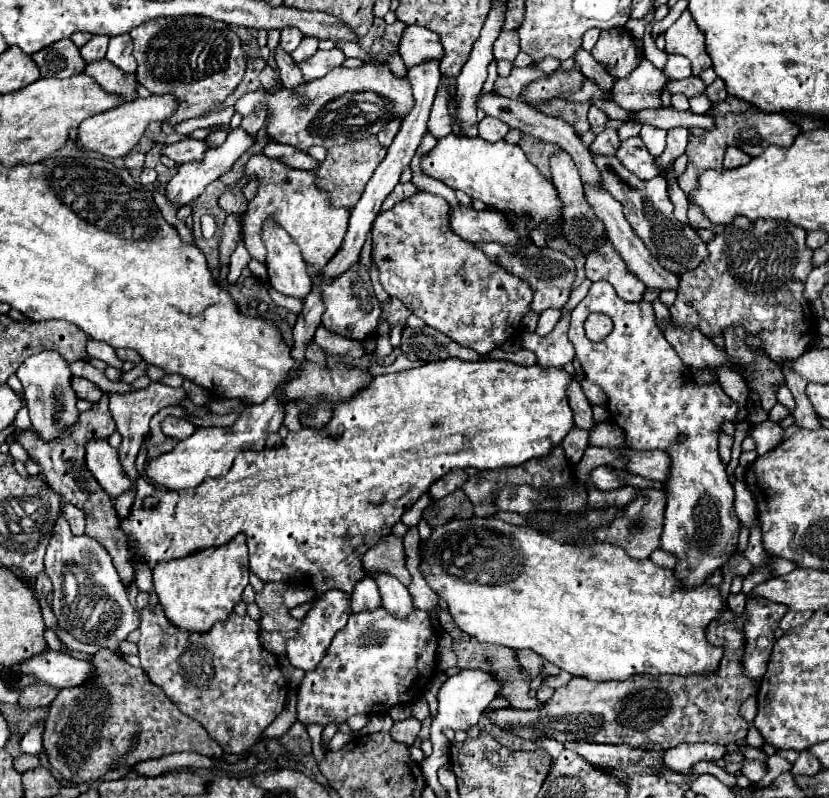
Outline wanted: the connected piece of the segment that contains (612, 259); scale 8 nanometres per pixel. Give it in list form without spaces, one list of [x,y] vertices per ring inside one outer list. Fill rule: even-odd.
[[[607,238],[587,256],[585,272],[589,280],[607,280],[625,302],[639,302],[643,298],[645,284],[627,270],[625,260]]]

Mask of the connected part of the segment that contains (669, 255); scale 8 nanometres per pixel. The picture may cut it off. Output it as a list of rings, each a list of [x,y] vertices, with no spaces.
[[[593,156],[599,174],[601,174],[601,184],[607,188],[607,192],[623,204],[623,212],[627,216],[627,222],[635,230],[635,234],[647,244],[649,252],[667,268],[669,272],[681,276],[683,272],[697,268],[703,258],[707,258],[707,248],[705,242],[697,236],[695,228],[683,226],[675,216],[673,216],[673,204],[667,196],[667,182],[663,176],[655,176],[651,180],[641,180],[615,156]]]

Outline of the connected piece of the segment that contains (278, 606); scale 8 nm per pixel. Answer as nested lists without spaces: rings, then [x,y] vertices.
[[[267,582],[261,592],[255,594],[255,604],[261,610],[261,628],[267,632],[287,632],[299,628],[299,620],[289,616],[283,604],[283,592],[287,582]]]

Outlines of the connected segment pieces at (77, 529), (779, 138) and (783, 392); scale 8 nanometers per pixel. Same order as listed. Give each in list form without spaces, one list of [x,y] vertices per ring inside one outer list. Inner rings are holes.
[[[65,504],[63,514],[67,516],[67,522],[69,522],[73,534],[85,534],[85,514],[81,508],[77,508],[73,504]]]
[[[727,96],[723,102],[711,104],[711,108],[707,110],[707,116],[711,116],[715,120],[715,126],[705,130],[703,136],[691,136],[689,144],[687,144],[687,170],[683,172],[681,178],[677,178],[679,188],[685,190],[685,194],[691,194],[691,190],[697,188],[697,178],[701,172],[713,168],[713,170],[721,170],[721,160],[725,154],[725,148],[735,146],[743,152],[747,152],[749,156],[759,156],[765,148],[769,146],[791,146],[795,136],[801,132],[797,124],[791,124],[791,120],[787,120],[781,114],[765,114],[765,112],[753,112],[751,104],[747,104],[745,100]]]
[[[785,384],[777,390],[777,400],[779,400],[779,404],[783,404],[789,412],[793,412],[795,410],[795,398],[791,396],[791,392],[785,388]]]

